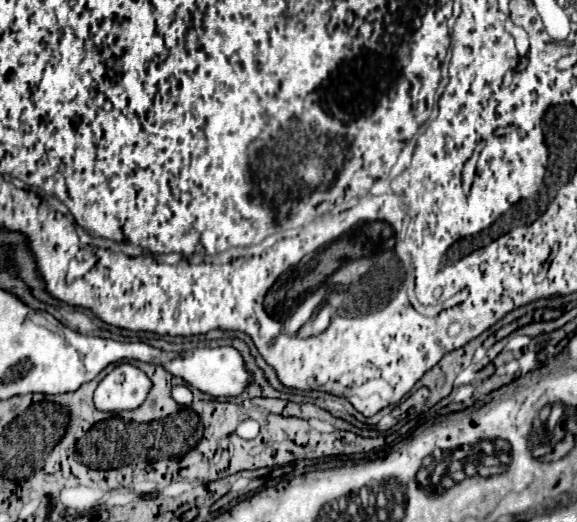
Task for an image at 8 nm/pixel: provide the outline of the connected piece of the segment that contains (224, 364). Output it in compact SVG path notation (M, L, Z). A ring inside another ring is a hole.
M232 346L196 348L186 356L174 356L174 358L168 358L164 352L160 352L160 356L156 356L156 364L158 362L168 372L172 372L172 376L178 376L178 378L186 380L190 386L194 386L200 392L206 392L206 394L210 394L214 398L236 396L248 384L248 372L244 370L244 360L242 360L240 352L236 348L232 348Z

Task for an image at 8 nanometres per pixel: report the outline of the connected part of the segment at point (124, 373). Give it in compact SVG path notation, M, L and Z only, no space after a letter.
M118 364L100 380L94 392L94 406L106 412L134 410L146 400L150 388L152 384L140 368L132 364Z

